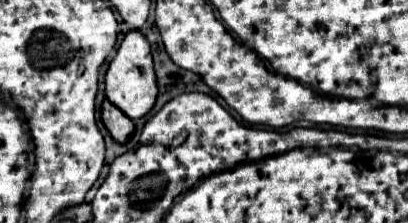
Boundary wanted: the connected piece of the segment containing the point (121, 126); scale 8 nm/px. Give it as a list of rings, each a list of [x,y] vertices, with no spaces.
[[[107,99],[101,105],[101,121],[117,143],[125,143],[129,139],[129,135],[133,133],[133,129],[135,129],[133,121],[123,111],[113,107]]]

